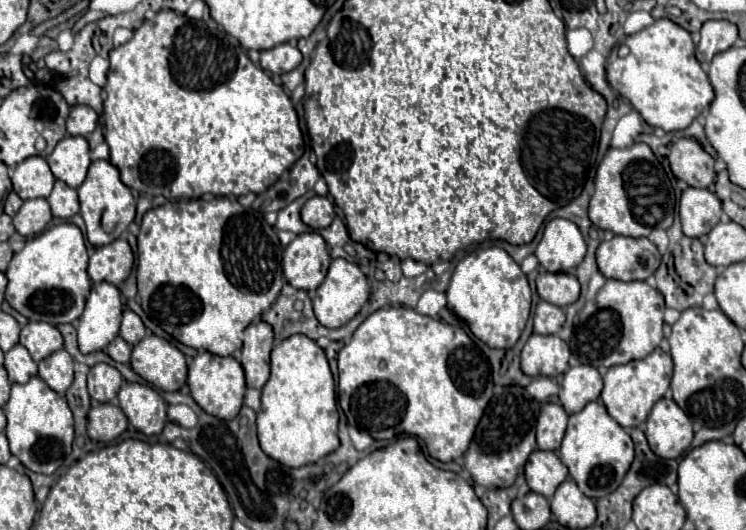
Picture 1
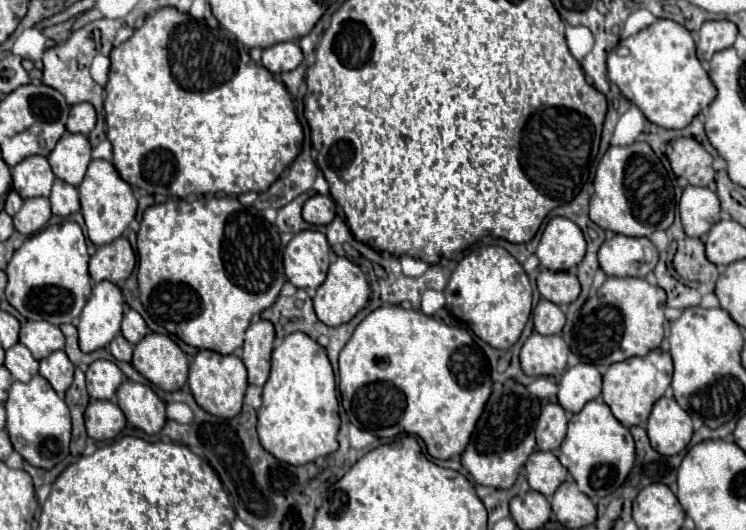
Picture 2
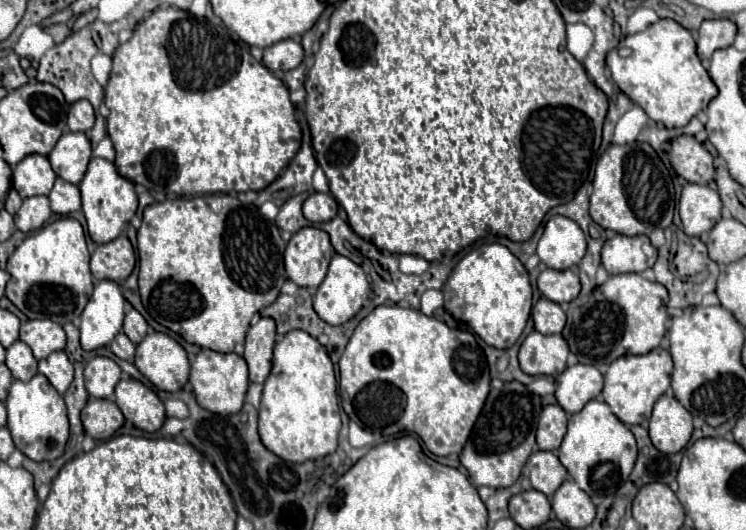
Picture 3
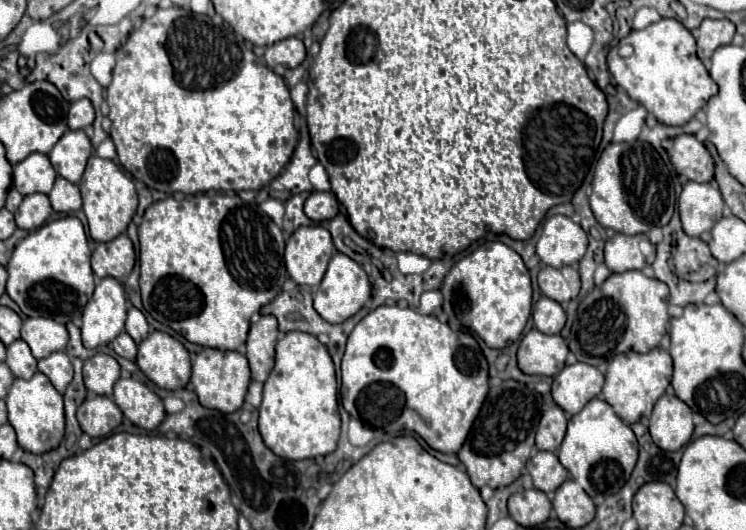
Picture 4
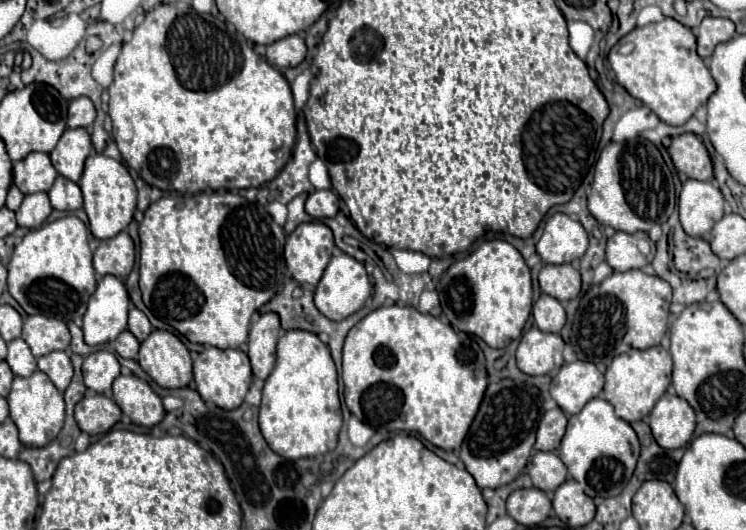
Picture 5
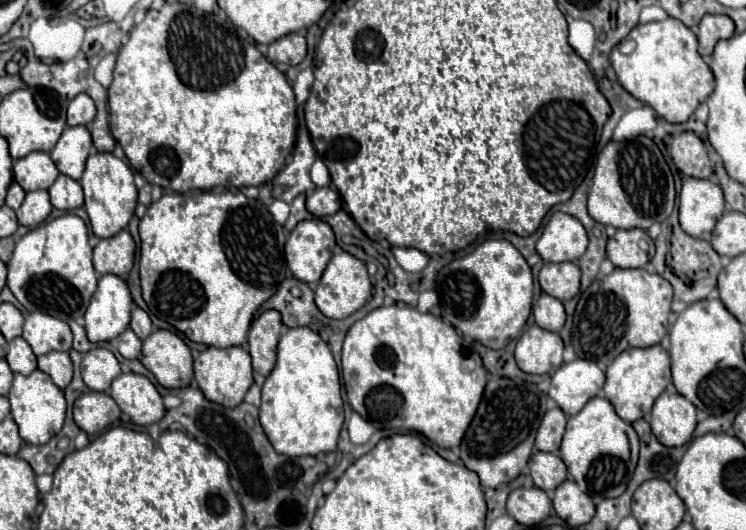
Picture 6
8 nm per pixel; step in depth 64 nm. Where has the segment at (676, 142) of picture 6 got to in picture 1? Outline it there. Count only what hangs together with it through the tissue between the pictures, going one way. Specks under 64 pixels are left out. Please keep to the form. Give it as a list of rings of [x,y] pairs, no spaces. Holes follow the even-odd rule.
[[[694,138],[674,140],[668,162],[674,176],[684,180],[688,186],[708,188],[716,178],[714,158],[704,152],[704,148]]]

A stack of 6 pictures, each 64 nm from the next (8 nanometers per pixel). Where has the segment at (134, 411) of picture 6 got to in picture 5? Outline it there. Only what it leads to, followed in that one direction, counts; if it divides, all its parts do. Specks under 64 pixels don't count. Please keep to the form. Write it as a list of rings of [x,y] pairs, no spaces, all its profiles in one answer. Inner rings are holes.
[[[118,376],[112,388],[114,402],[134,424],[152,428],[164,418],[166,410],[162,406],[162,398],[150,388],[146,380],[136,376]]]

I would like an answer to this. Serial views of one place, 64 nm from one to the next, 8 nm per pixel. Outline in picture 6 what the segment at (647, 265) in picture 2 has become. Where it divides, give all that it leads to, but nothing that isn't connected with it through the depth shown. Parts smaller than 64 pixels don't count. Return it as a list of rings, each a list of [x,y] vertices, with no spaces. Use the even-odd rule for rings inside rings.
[[[640,228],[632,230],[616,230],[616,234],[608,240],[606,256],[618,268],[642,268],[650,256],[640,248],[640,240],[646,238],[646,232]]]

